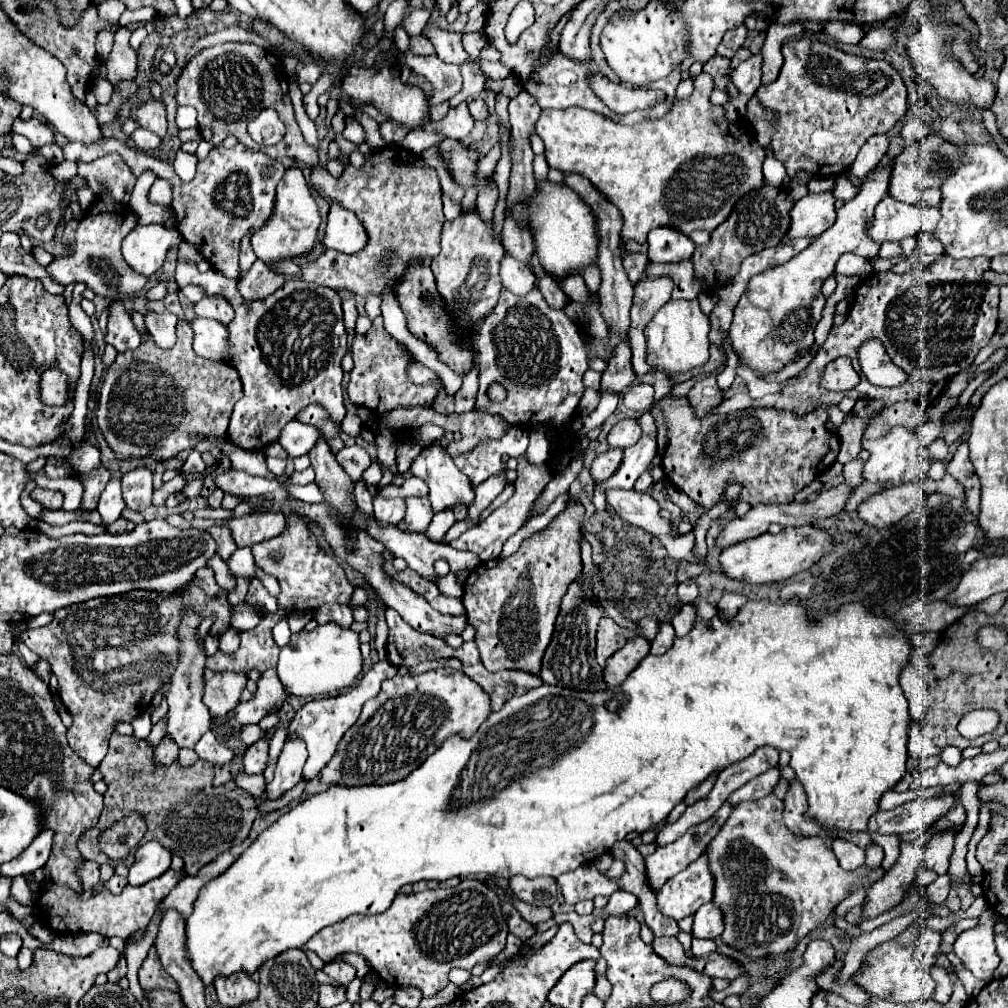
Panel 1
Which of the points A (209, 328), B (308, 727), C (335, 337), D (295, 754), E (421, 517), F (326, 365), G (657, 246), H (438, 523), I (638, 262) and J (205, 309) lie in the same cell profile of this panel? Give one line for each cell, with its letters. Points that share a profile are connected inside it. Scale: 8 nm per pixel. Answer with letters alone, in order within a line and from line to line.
A
B
C F
D
E
G
H
I
J

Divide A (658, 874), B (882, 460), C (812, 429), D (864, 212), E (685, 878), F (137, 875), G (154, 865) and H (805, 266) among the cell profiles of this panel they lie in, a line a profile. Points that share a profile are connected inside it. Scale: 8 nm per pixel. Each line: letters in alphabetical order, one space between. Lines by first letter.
A
B
C
D H
E
F G

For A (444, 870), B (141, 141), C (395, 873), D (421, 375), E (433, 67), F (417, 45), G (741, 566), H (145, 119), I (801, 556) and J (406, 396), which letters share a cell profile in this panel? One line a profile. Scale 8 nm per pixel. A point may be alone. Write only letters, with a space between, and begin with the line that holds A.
A C
B
D
E
F
G I
H
J

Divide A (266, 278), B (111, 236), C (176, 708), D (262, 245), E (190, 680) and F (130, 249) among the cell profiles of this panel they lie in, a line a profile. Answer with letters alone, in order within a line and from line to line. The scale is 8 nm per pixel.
A
B
C E
D
F

